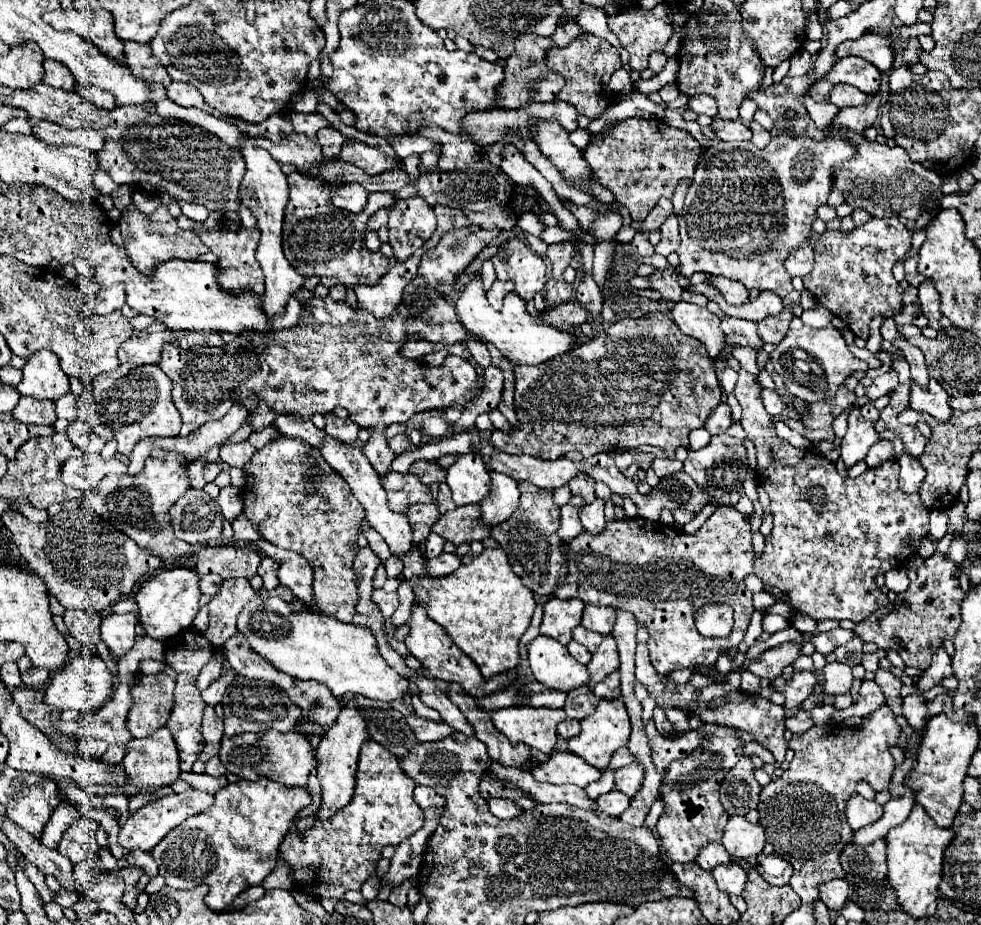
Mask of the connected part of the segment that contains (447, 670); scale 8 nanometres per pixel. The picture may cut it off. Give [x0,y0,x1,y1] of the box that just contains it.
[405,604,517,698]

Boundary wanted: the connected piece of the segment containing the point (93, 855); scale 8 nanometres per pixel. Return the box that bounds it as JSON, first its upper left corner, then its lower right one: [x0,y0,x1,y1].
[57,818,99,866]

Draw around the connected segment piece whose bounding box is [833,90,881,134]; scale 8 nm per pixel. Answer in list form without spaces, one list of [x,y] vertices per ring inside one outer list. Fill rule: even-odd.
[[[881,90],[867,96],[867,100],[855,108],[843,108],[837,118],[833,120],[835,126],[845,126],[847,130],[863,134],[863,130],[871,124],[875,124],[879,116],[879,106],[881,106]]]

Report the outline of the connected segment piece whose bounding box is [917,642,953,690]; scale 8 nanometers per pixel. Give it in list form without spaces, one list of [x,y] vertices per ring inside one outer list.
[[[941,642],[941,646],[937,648],[937,652],[935,652],[935,656],[933,656],[933,660],[931,660],[931,666],[925,670],[925,676],[917,682],[917,686],[919,686],[921,690],[929,690],[929,688],[937,686],[941,678],[951,676],[951,674],[953,674],[951,658],[949,658],[949,654],[945,652],[945,646],[943,646],[943,642]]]

